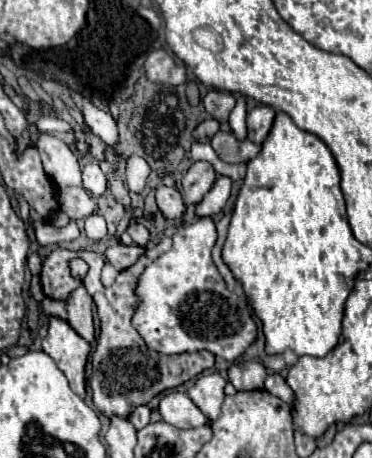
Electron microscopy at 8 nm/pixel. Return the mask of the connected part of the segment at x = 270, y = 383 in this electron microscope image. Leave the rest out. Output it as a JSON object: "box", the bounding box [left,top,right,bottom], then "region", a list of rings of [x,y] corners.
{"box":[264,374,294,404],"region":[[[270,374],[270,376],[266,378],[264,388],[266,388],[270,394],[274,394],[274,396],[282,398],[282,400],[284,400],[284,402],[288,402],[288,404],[292,404],[292,400],[294,400],[292,390],[288,388],[286,380],[284,380],[280,374]]]}

